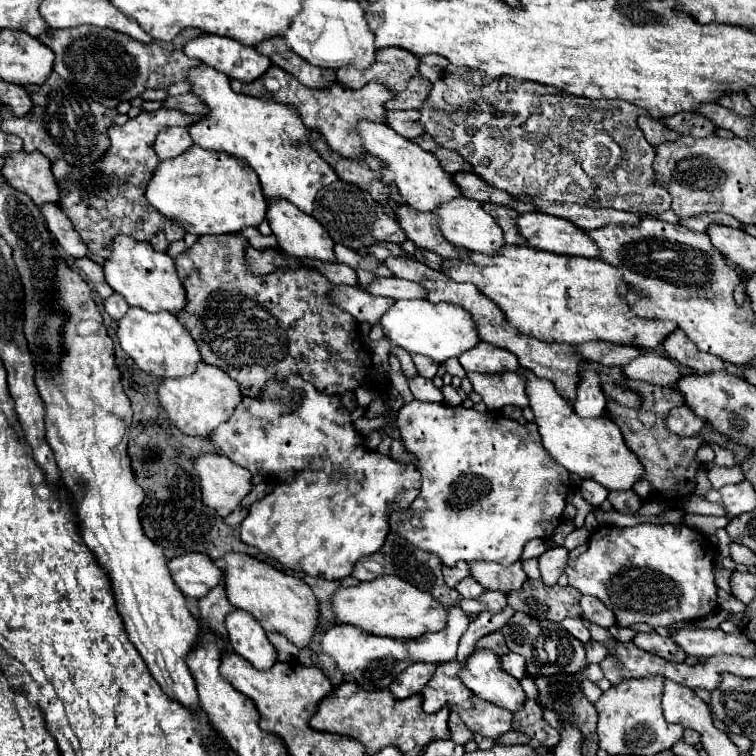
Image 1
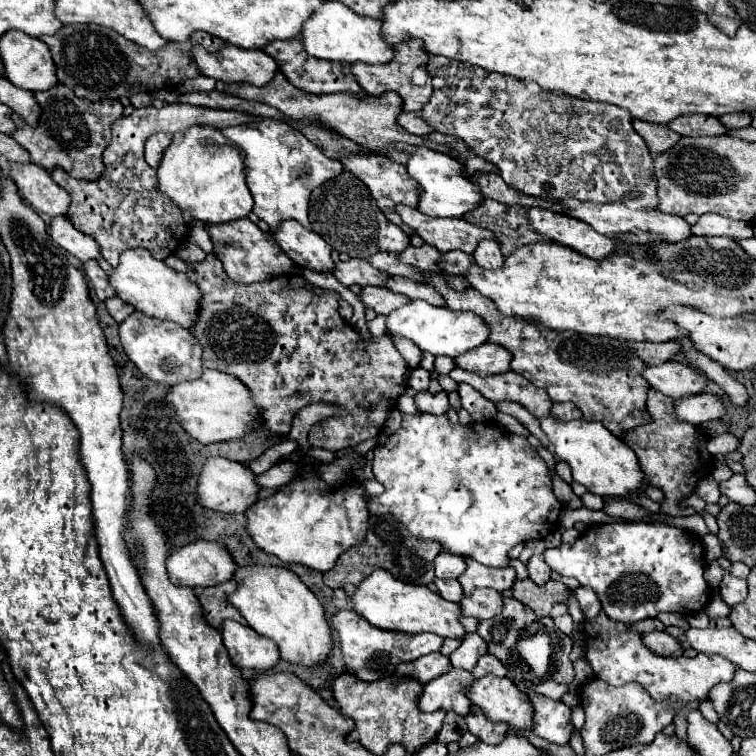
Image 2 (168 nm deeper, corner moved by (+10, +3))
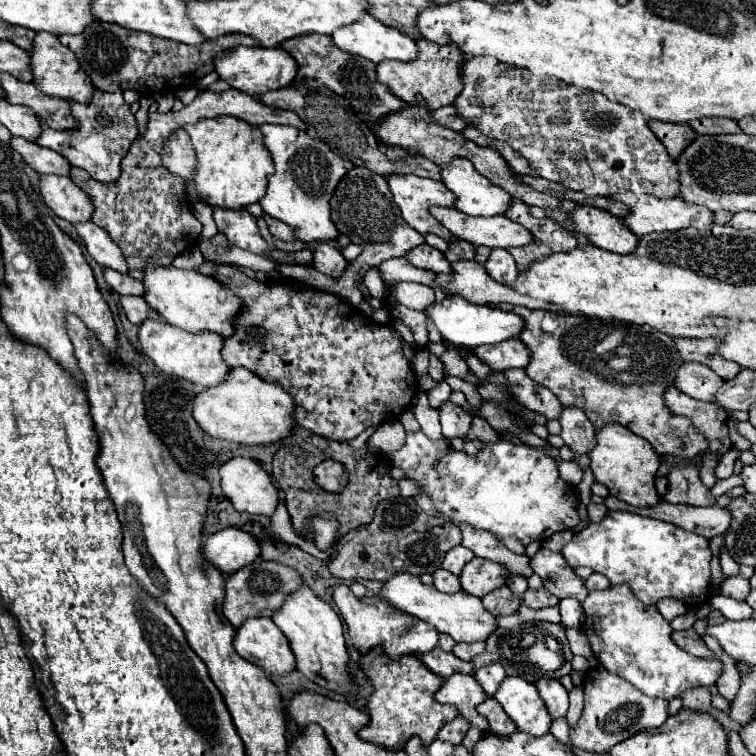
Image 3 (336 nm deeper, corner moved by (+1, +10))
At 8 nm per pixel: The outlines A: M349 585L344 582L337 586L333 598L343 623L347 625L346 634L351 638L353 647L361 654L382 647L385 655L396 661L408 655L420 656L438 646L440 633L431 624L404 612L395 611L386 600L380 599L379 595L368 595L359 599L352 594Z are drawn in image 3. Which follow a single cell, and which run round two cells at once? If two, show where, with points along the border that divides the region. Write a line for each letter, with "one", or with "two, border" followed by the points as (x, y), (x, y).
A: one

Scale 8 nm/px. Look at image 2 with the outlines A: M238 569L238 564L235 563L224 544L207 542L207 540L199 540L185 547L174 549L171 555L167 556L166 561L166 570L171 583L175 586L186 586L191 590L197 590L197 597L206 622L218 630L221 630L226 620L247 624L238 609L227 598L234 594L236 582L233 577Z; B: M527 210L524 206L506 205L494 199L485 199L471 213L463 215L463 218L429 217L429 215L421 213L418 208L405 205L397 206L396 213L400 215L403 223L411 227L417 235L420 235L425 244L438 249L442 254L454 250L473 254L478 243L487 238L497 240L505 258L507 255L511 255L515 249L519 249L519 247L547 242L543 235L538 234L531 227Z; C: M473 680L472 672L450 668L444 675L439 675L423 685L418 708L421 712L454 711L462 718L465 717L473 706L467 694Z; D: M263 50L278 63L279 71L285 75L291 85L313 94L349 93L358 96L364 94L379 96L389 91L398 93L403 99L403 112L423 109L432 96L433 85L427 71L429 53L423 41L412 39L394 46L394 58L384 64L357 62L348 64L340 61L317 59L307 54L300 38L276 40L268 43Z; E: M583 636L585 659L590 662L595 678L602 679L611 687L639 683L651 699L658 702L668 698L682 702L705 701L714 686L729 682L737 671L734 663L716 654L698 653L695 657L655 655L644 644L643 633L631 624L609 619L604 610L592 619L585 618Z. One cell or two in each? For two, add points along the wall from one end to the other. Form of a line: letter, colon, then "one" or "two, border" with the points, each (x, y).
A: two, border (232, 578), (217, 584), (200, 587), (197, 590)
B: two, border (462, 218), (488, 229), (496, 239)
C: one
D: two, border (351, 64), (350, 70), (365, 93)
E: one

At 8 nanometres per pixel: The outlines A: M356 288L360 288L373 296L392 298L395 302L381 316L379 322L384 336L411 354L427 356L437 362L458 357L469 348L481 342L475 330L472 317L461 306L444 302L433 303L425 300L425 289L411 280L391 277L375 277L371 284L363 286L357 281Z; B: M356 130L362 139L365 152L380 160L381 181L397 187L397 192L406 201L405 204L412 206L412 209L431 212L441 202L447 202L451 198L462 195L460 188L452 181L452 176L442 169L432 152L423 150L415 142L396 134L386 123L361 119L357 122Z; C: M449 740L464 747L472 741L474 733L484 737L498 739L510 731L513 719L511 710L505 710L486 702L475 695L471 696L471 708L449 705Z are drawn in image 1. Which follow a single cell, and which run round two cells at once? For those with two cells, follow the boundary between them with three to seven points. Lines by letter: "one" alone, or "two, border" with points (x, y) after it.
A: two, border (424, 299), (400, 298), (395, 301)
B: one
C: two, border (450, 711), (455, 711), (473, 733)

